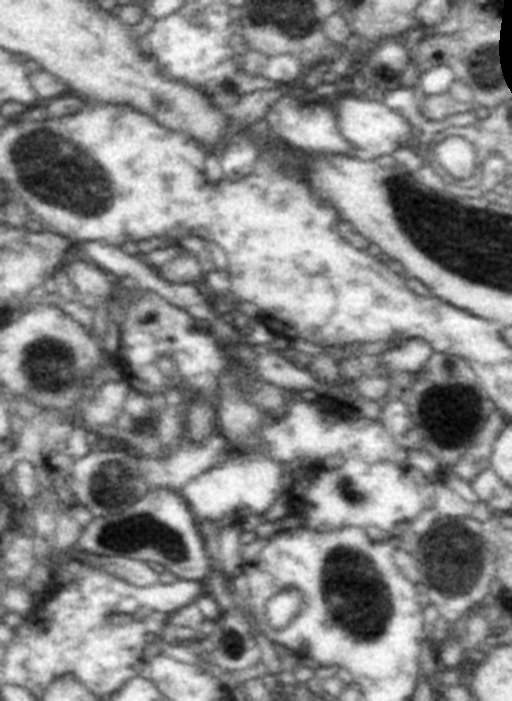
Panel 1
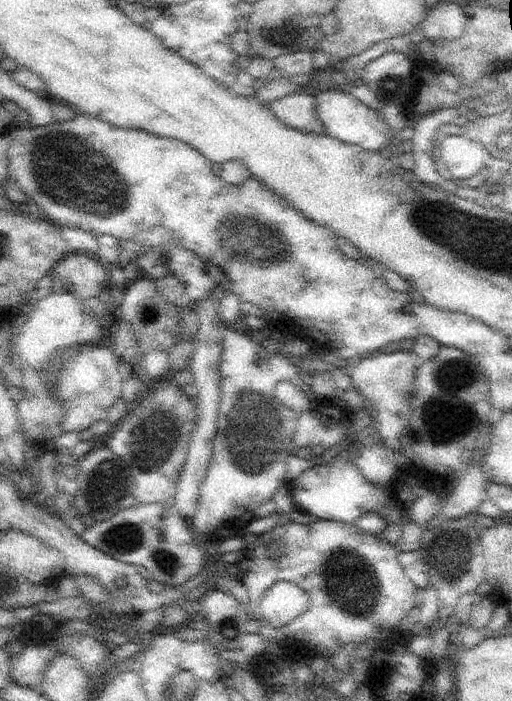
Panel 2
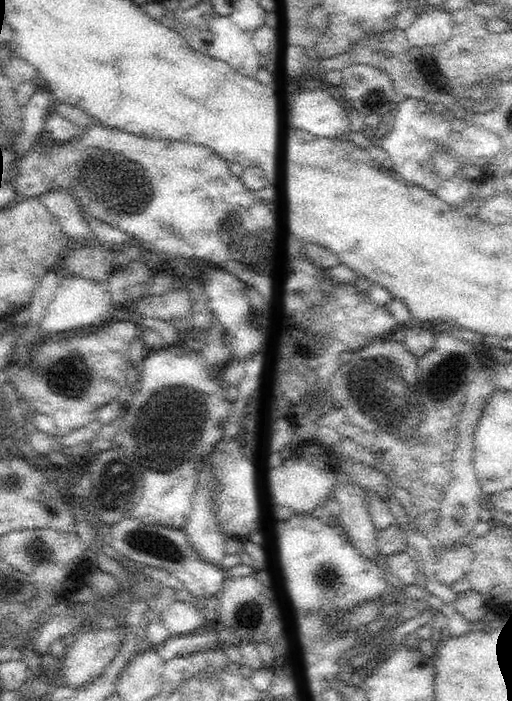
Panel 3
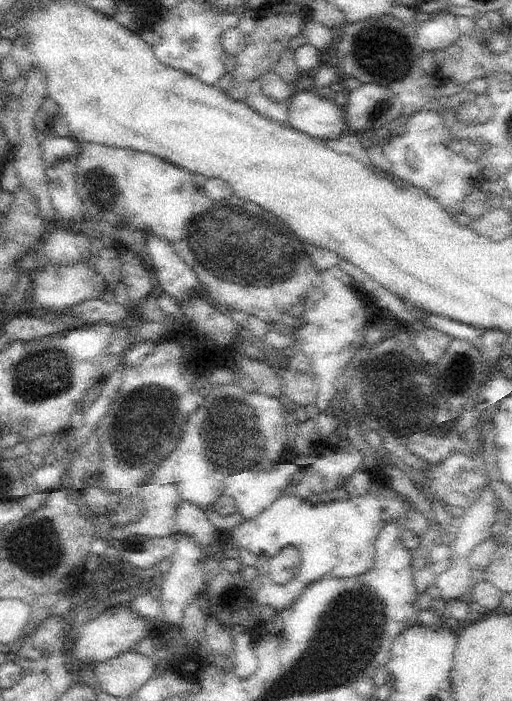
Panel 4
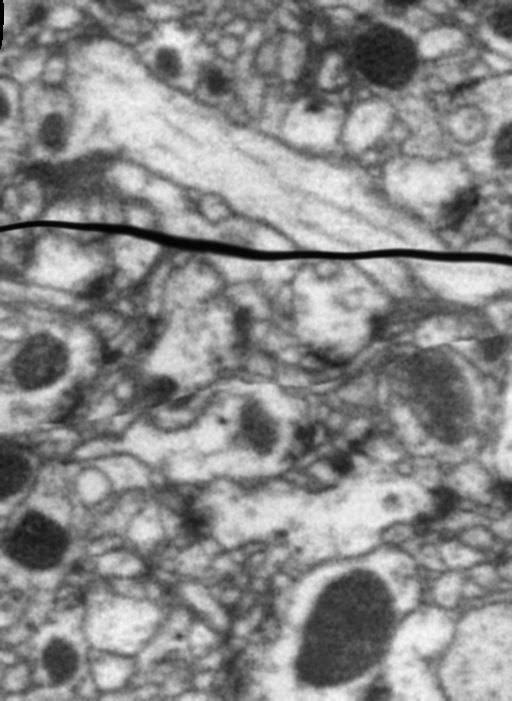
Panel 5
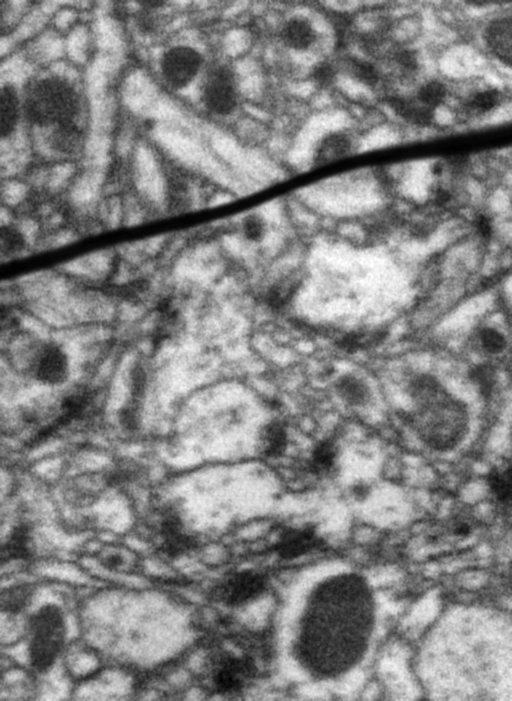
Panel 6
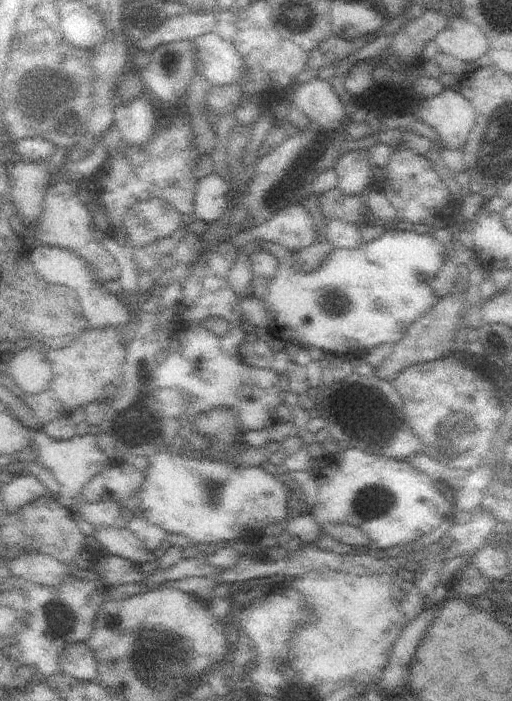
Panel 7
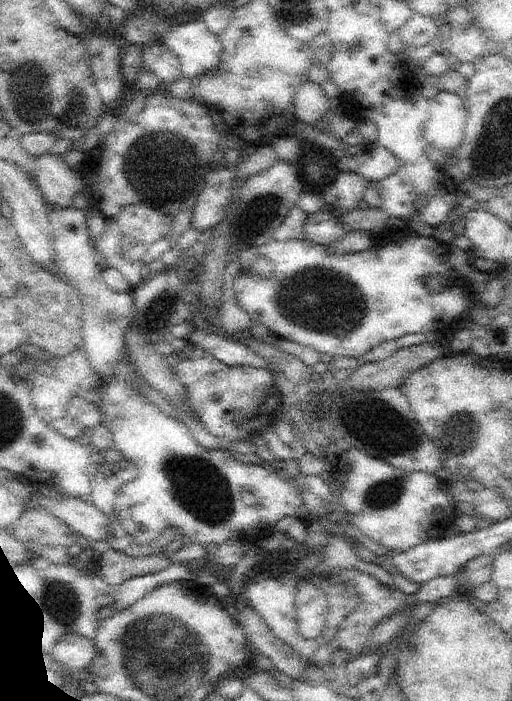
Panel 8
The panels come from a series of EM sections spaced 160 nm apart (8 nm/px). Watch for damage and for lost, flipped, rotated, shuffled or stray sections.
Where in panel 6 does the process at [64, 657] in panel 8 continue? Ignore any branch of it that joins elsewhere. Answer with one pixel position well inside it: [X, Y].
[83, 662]

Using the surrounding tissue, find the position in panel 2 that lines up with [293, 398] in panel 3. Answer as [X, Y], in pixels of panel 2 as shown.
[319, 396]

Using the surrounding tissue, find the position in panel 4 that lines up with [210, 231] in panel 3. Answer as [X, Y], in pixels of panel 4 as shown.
[175, 236]

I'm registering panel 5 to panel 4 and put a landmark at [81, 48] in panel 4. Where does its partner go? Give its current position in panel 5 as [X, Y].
[81, 58]

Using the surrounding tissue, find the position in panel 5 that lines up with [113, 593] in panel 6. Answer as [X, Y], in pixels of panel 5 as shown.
[127, 594]

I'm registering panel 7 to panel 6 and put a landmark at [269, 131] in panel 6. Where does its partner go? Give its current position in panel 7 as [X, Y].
[266, 118]

